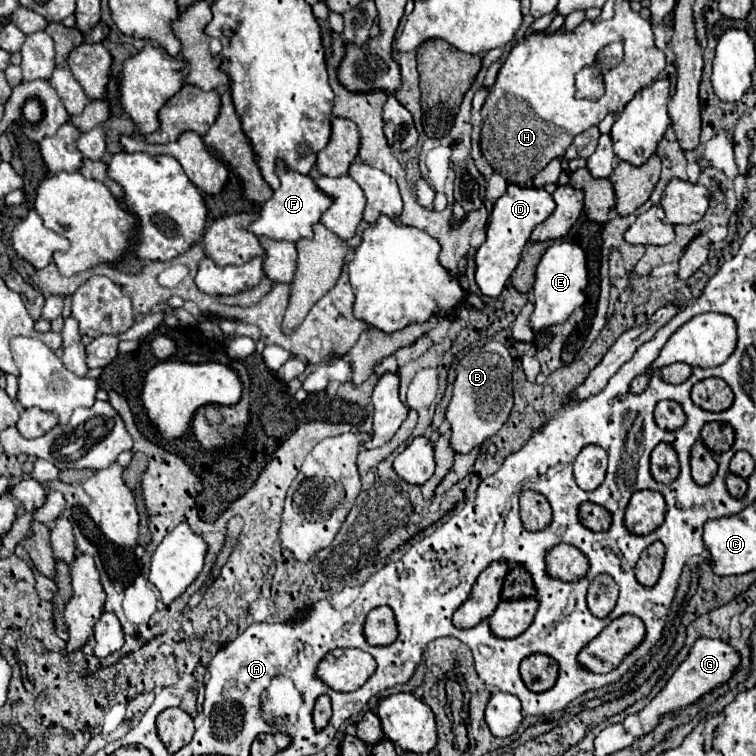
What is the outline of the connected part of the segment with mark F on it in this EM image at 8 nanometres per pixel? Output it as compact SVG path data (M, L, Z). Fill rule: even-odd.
M276 162L276 174L280 178L280 188L262 206L260 216L248 226L248 230L256 236L266 236L272 240L296 242L300 238L312 238L312 226L320 220L322 212L332 204L332 198L328 198L322 190L316 190L316 184L310 176L284 170L284 162Z

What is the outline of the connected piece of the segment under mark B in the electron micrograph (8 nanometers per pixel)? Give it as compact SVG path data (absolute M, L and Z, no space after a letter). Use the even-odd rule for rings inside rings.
M486 342L462 356L456 366L452 400L446 410L452 428L450 446L460 454L468 454L476 446L482 446L484 440L492 438L504 426L512 410L512 356L504 344Z

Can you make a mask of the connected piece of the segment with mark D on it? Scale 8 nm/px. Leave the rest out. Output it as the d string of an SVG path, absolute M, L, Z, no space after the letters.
M510 184L508 192L502 198L498 198L486 226L486 240L476 250L476 256L474 256L476 284L484 296L496 298L502 292L510 274L518 266L520 254L530 238L530 232L534 230L536 224L544 222L554 212L554 206L556 204L552 196L544 188L524 188L516 184Z

